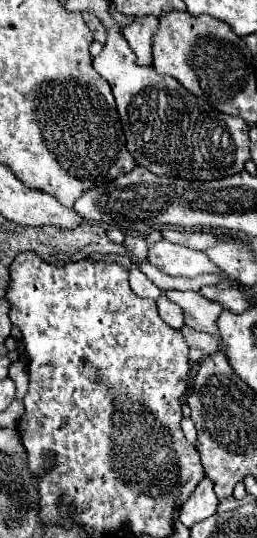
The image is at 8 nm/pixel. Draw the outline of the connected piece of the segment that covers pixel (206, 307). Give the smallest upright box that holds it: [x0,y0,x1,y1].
[164,291,224,347]

